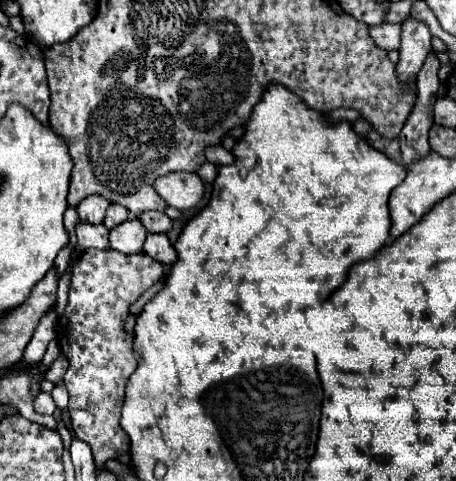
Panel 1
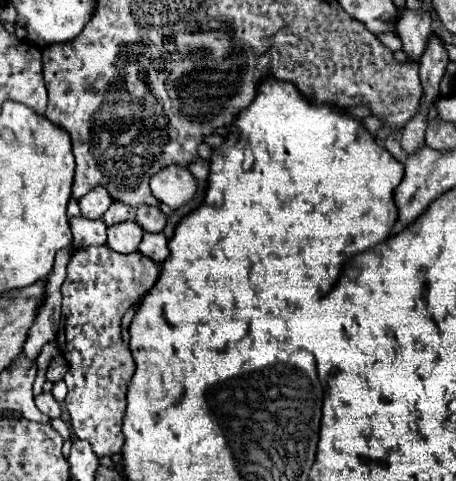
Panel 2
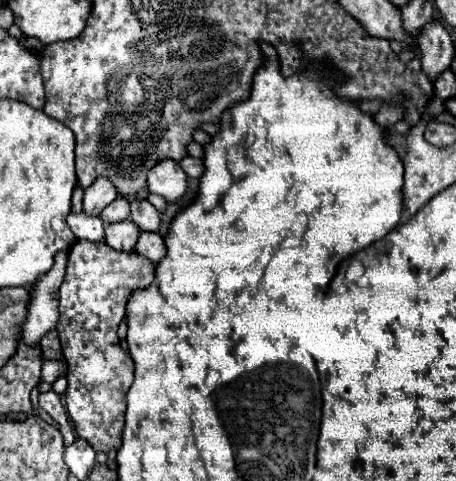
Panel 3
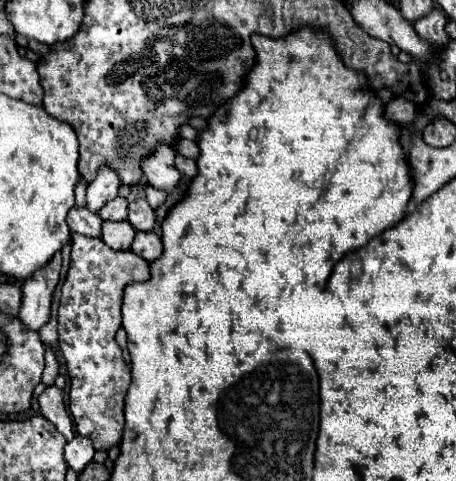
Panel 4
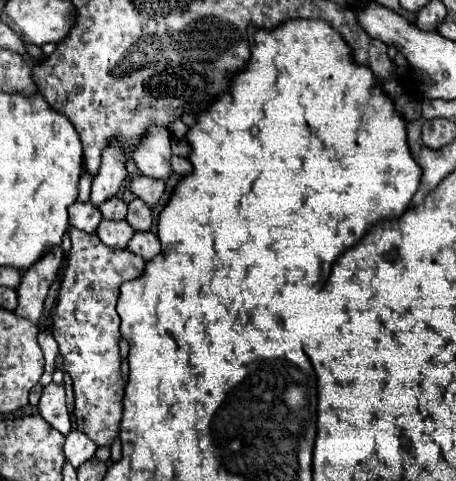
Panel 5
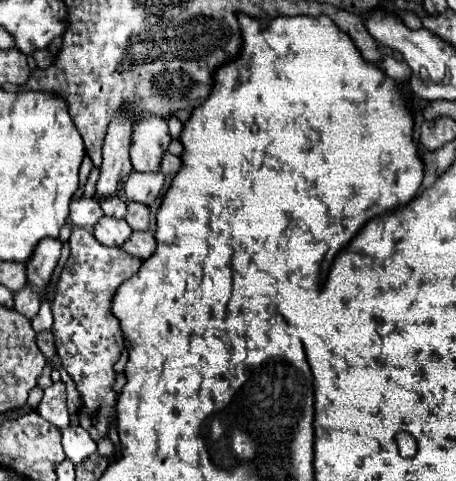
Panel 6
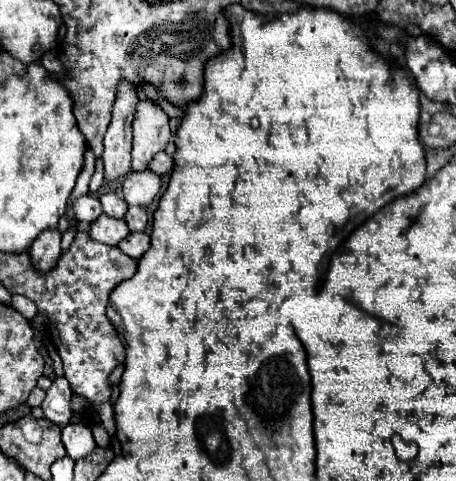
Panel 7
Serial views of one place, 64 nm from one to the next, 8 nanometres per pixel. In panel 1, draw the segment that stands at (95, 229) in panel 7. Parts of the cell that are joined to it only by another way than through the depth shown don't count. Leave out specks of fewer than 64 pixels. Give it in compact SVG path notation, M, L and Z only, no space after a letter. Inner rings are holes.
M130 218L124 224L110 230L110 248L124 254L144 252L146 236L148 236L148 230L140 222L140 218Z

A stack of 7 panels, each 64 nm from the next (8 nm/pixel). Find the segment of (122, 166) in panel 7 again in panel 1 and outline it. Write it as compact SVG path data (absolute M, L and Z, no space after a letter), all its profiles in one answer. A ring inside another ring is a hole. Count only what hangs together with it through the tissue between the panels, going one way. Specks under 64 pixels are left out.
M88 196L78 204L78 216L82 222L88 224L102 224L106 208L108 208L108 200L104 200L102 196Z

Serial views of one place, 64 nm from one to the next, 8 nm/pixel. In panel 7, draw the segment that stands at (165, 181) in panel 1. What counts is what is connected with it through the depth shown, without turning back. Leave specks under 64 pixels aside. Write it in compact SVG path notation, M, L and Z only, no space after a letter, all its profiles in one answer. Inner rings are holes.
M142 98L134 116L134 142L131 165L136 172L148 170L152 158L170 142L168 116L152 100Z

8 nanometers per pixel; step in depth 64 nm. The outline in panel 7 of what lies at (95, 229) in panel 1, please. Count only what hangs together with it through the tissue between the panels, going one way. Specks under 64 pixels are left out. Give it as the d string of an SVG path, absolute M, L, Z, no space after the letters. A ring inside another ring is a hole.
M86 194L86 196L80 196L72 202L72 210L76 214L76 220L80 224L92 224L100 214L102 214L102 206L100 206L100 200L92 194Z

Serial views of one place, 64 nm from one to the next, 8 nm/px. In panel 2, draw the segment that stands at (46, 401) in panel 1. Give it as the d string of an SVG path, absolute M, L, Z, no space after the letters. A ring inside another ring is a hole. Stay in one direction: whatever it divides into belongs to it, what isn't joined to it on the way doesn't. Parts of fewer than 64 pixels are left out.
M42 392L42 394L36 396L36 406L38 406L38 410L42 414L46 414L50 418L60 418L60 414L62 414L60 404L54 400L52 394L46 394L46 392Z

